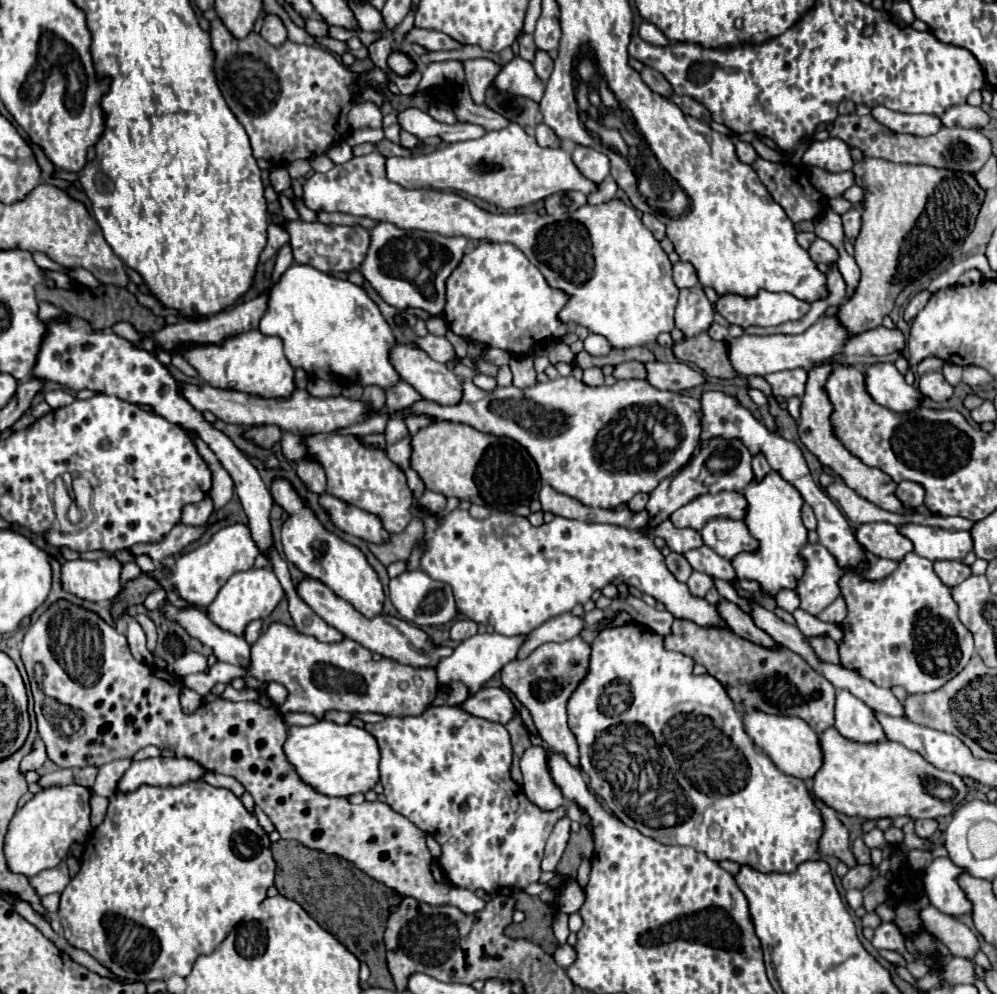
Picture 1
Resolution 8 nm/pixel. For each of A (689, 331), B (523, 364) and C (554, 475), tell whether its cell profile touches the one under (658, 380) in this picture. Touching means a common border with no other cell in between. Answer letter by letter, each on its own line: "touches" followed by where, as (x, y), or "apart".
A: apart
B: apart
C: touches (660, 389)

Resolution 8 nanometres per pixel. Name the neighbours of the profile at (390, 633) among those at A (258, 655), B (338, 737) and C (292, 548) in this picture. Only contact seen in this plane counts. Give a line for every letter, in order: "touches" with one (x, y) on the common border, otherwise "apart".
A: touches (408, 665)
B: apart
C: touches (342, 598)

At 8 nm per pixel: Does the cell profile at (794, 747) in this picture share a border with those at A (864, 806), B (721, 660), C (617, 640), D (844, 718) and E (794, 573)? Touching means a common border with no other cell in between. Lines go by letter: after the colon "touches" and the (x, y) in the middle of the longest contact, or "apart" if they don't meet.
A: touches (821, 758)
B: touches (784, 715)
C: touches (766, 754)
D: apart
E: apart

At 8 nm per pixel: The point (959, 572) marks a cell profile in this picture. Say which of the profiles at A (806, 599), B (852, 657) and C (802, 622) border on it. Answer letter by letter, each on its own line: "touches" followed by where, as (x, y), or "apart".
A: apart
B: touches (940, 578)
C: apart

